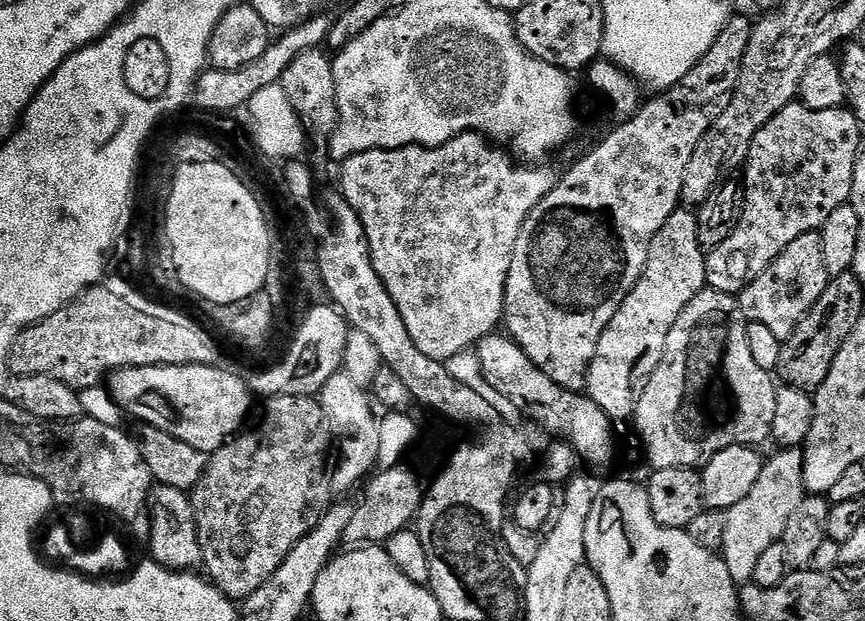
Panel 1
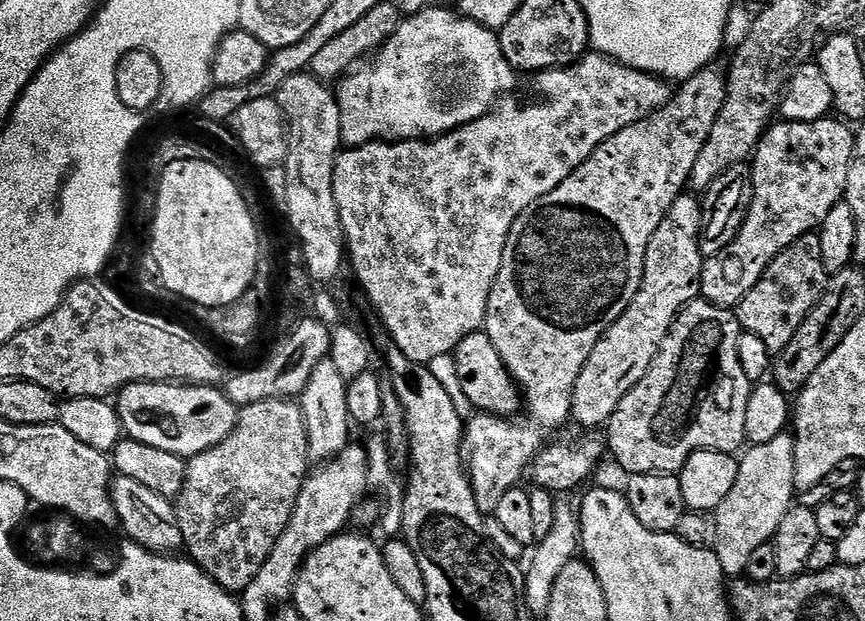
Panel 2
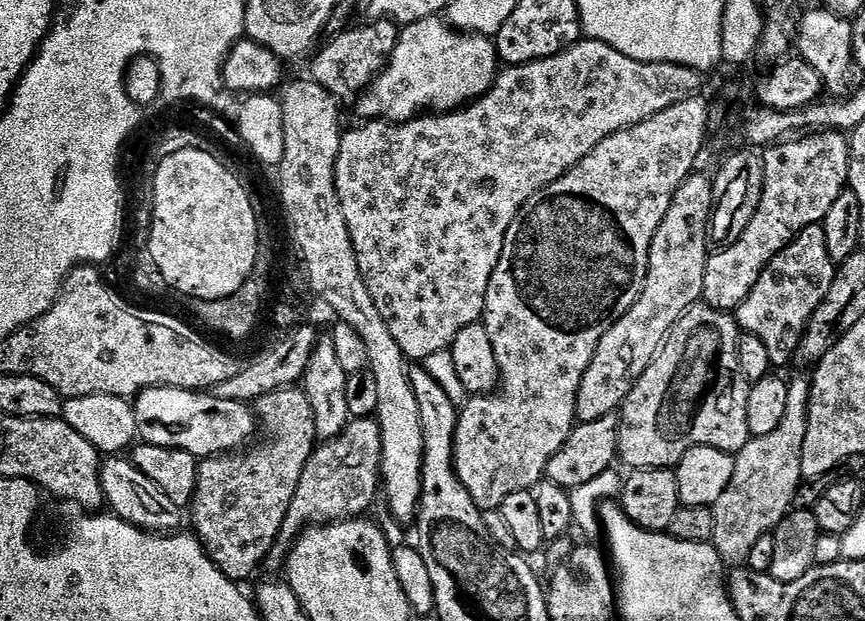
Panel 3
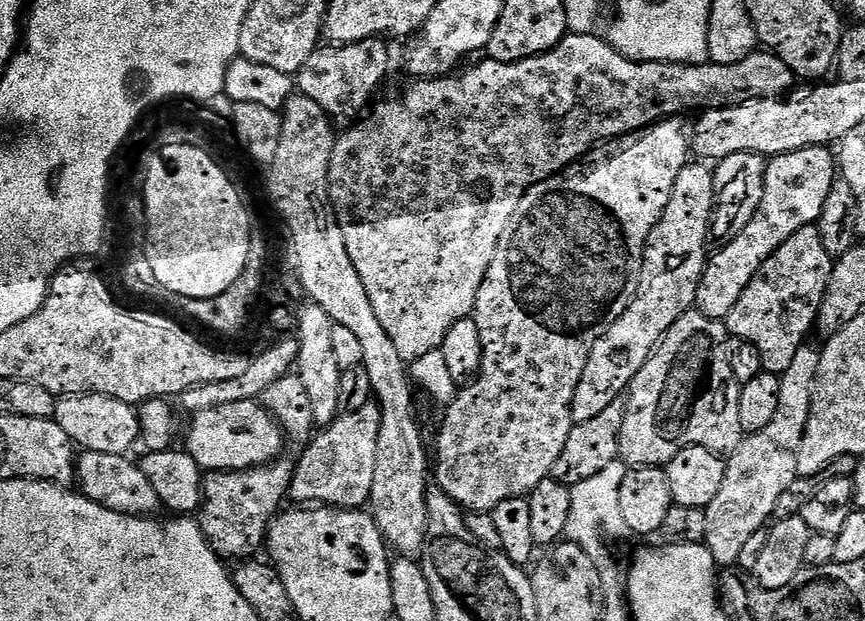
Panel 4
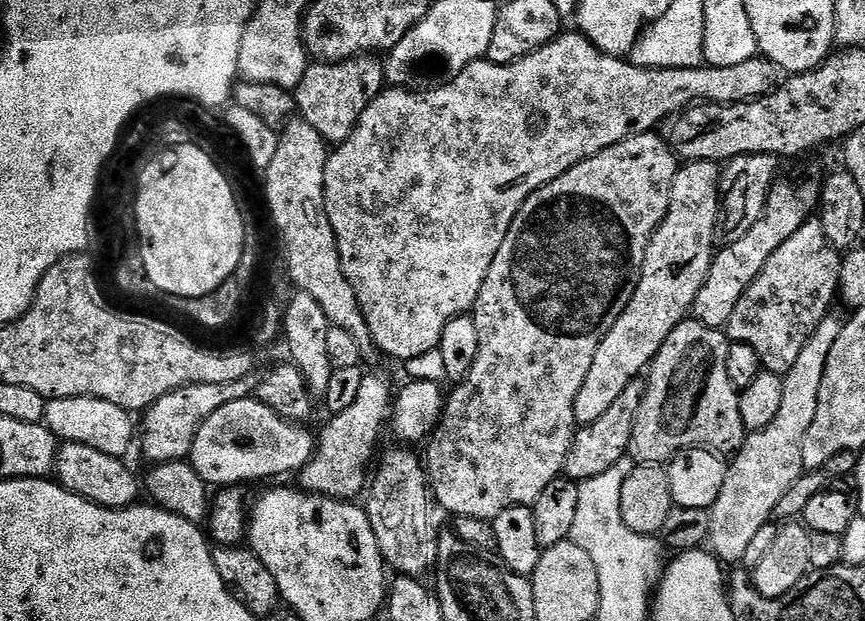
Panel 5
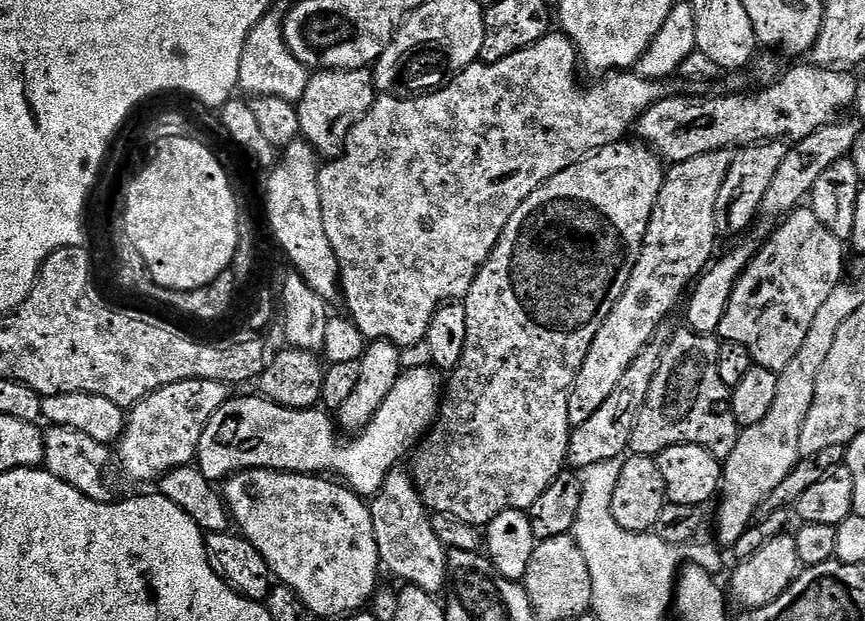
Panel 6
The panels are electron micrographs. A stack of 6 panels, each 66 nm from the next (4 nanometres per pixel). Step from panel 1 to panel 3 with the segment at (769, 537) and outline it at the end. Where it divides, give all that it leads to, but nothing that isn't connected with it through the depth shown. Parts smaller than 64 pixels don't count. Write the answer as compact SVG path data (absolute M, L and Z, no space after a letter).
M807 379L791 381L788 384L785 413L778 426L764 438L751 437L751 446L735 453L736 465L730 486L711 507L713 530L710 543L725 565L743 565L756 543L775 530L793 507L796 487L802 481L800 450L808 425L809 387Z

